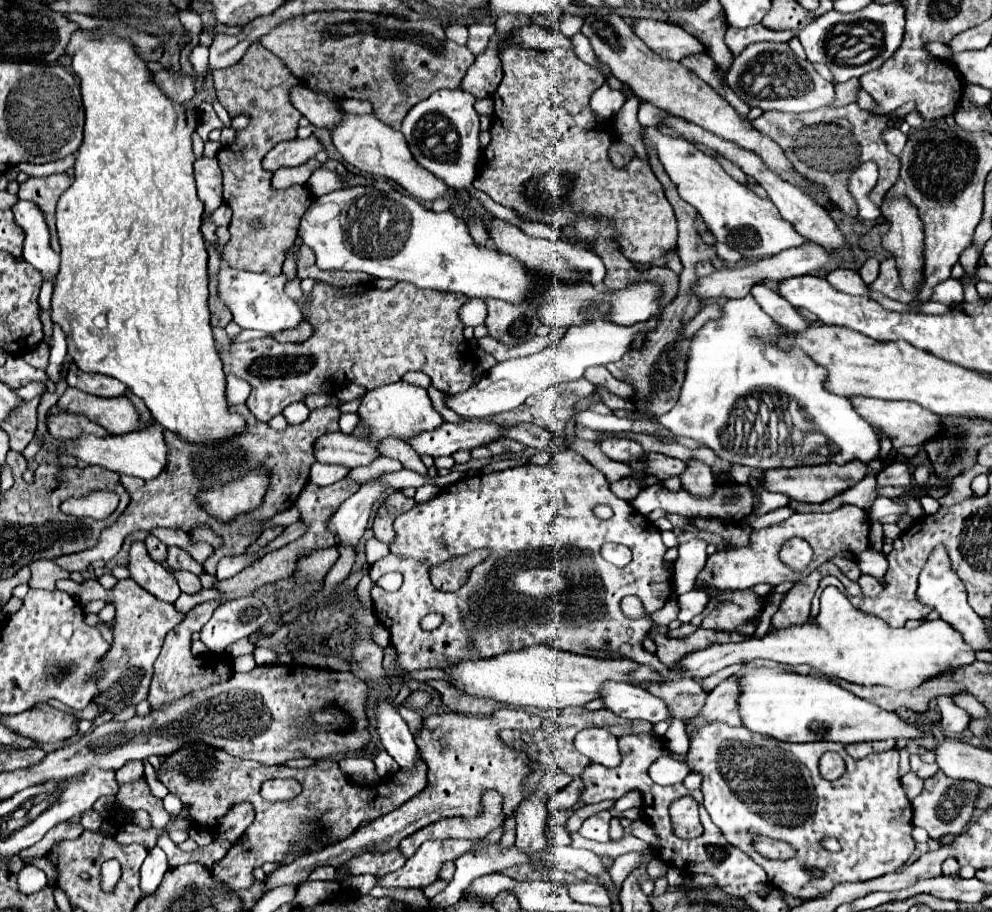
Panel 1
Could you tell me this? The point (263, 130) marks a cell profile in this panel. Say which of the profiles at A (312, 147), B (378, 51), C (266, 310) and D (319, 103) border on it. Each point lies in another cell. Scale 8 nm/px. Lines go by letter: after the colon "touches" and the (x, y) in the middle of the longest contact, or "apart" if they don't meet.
A: touches (269, 151)
B: touches (283, 62)
C: touches (251, 271)
D: touches (291, 99)

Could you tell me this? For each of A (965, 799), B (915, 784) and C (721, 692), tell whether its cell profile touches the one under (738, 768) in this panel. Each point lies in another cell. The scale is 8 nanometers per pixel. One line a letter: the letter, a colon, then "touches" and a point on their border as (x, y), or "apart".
A: touches (913, 813)
B: touches (904, 790)
C: touches (715, 721)

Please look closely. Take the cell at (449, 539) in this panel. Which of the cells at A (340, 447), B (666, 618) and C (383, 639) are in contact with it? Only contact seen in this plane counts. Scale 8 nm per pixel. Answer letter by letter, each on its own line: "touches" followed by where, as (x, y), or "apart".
A: apart
B: touches (659, 609)
C: touches (387, 628)

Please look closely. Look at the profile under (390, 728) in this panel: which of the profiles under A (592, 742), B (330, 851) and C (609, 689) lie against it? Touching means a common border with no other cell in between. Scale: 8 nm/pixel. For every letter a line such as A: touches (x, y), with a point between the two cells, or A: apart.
A: apart
B: touches (418, 747)
C: apart

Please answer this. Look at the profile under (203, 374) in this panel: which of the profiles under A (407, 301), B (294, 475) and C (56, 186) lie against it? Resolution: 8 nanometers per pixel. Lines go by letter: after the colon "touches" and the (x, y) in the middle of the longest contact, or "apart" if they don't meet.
A: touches (221, 362)
B: touches (217, 443)
C: touches (55, 215)

